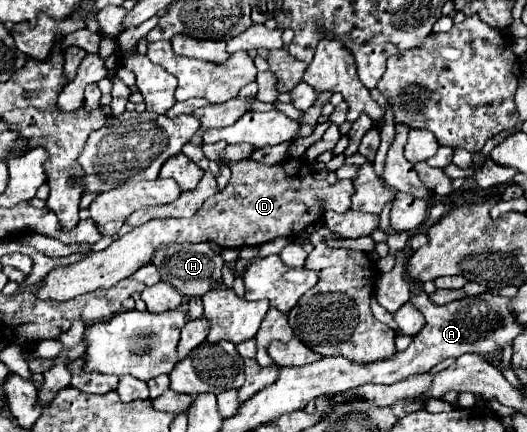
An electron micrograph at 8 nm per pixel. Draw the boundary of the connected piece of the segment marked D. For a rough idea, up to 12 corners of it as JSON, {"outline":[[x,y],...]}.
{"outline":[[287,158],[231,164],[193,218],[149,220],[101,252],[53,268],[41,300],[111,288],[169,242],[261,246],[327,210],[329,186]]}

